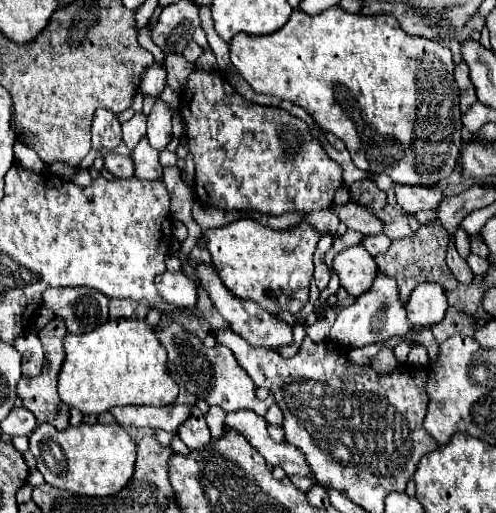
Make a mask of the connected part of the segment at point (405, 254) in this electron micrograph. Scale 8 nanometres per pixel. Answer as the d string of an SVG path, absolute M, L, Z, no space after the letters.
M435 219L431 223L421 225L415 233L411 233L409 237L403 237L399 241L393 241L391 247L385 253L379 253L375 257L375 263L379 269L383 269L383 273L387 273L389 277L393 277L401 289L401 297L403 301L407 301L407 297L411 295L411 289L419 283L427 283L431 279L439 279L439 285L449 291L455 289L459 285L459 281L455 279L455 275L451 273L451 269L445 263L445 249L449 245L449 233L443 229L441 221Z

